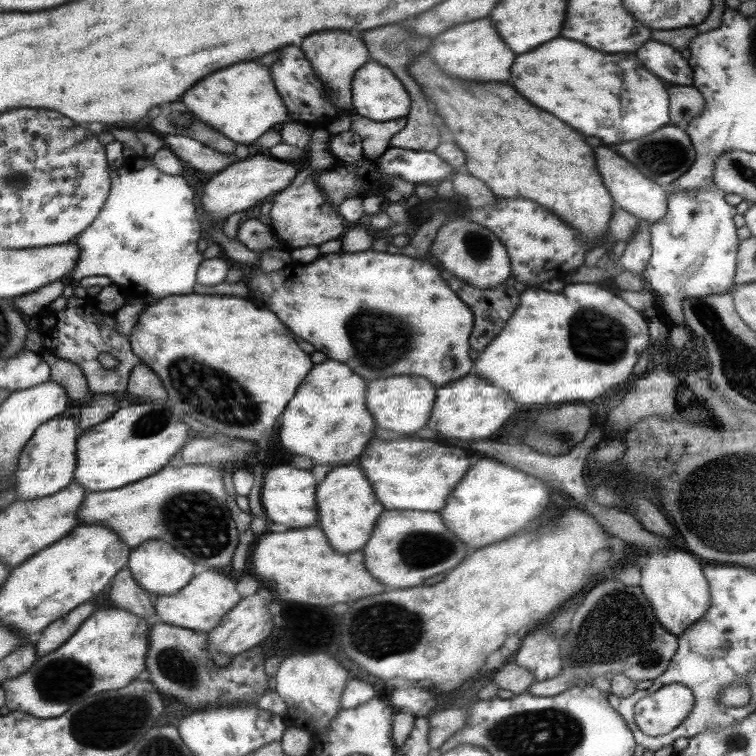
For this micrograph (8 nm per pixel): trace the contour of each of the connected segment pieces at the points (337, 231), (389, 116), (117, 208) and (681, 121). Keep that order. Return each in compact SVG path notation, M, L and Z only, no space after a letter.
M306 166L287 190L276 194L276 198L271 199L272 207L269 215L272 223L270 227L278 238L282 238L286 242L289 250L304 248L304 246L319 247L328 240L338 239L338 236L344 234L344 230L346 230L344 220L334 210L334 204L330 206L324 200L324 196L320 194L320 190L314 182L314 174L310 172L312 169Z
M368 62L364 70L356 72L355 80L352 81L352 94L356 100L353 112L364 115L364 118L375 119L376 122L395 121L408 116L410 110L410 92L403 85L400 78L396 78L386 66L378 62Z
M133 155L111 178L111 196L102 213L73 241L80 248L80 260L71 277L80 281L86 276L108 276L113 285L130 290L132 296L192 294L199 278L196 270L204 260L198 252L202 226L196 216L196 192L182 176L164 174L150 160Z
M672 85L668 87L671 94L670 124L686 129L690 121L704 111L704 97L694 85Z

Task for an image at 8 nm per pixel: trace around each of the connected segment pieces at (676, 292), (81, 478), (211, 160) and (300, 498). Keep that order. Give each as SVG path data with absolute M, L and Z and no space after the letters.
M716 185L695 192L675 192L668 199L668 214L651 226L652 254L641 278L643 282L650 282L652 289L656 291L654 293L656 297L660 295L662 298L662 307L660 306L659 311L670 328L678 325L688 327L684 318L686 300L706 295L732 293L736 286L736 254L740 243L736 236L738 228L735 226L735 217L737 215L736 208L726 208L724 192Z
M160 404L120 407L108 420L100 422L79 437L75 481L86 490L116 490L159 473L166 462L182 450L188 426Z
M161 135L161 137L165 146L174 155L179 155L187 166L205 173L220 173L238 162L234 154L224 155L211 150L211 147L204 146L199 139L186 135Z
M278 466L266 474L262 505L270 522L284 524L288 528L306 528L316 524L316 482L308 470L298 470L290 466Z

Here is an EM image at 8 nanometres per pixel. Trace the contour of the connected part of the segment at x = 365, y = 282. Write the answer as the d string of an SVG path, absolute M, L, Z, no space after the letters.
M372 248L364 252L340 250L337 253L320 254L314 261L293 264L281 271L264 273L259 268L254 271L247 285L248 294L268 306L268 310L276 310L276 314L288 322L288 328L296 336L314 344L314 348L324 352L328 358L348 362L356 374L364 374L368 380L416 374L432 378L436 386L444 386L470 374L472 370L468 338L475 328L475 314L463 299L450 290L446 280L442 280L444 276L438 272L440 270L430 263L402 254L398 256Z

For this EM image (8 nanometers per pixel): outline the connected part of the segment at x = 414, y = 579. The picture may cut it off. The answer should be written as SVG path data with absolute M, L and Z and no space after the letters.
M385 508L382 516L376 523L375 532L372 533L368 546L364 546L362 552L364 552L367 570L371 572L374 578L379 579L384 586L391 589L420 586L426 578L458 566L468 556L468 552L472 554L474 550L466 548L462 544L462 540L458 540L454 536L454 532L448 530L448 526L439 512L401 511Z

